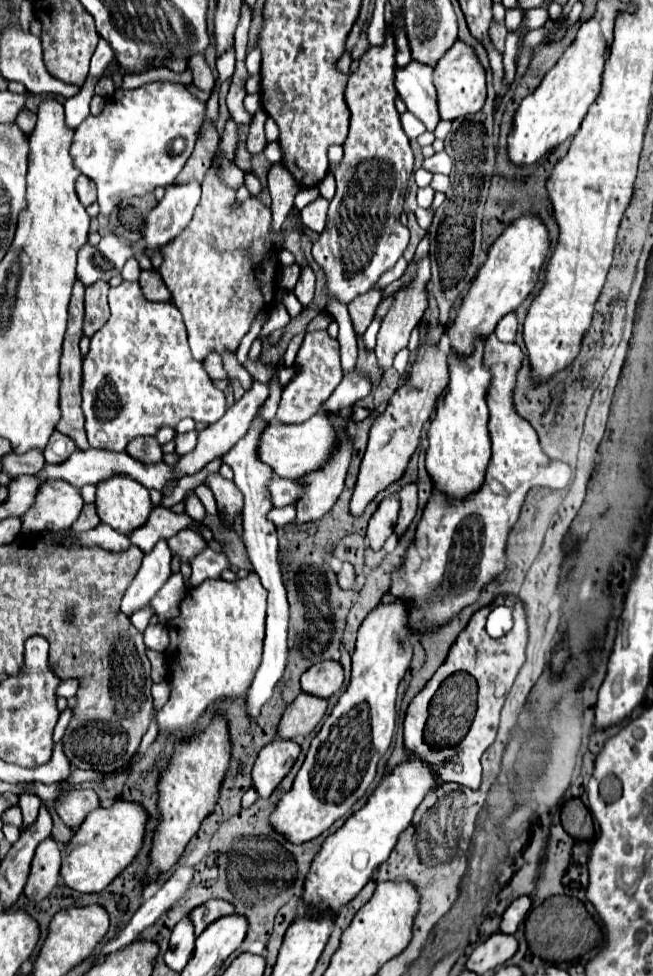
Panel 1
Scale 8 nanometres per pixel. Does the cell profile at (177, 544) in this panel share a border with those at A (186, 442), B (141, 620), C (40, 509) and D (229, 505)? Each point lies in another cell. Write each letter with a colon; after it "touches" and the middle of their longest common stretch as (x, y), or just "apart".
A: apart
B: apart
C: apart
D: apart

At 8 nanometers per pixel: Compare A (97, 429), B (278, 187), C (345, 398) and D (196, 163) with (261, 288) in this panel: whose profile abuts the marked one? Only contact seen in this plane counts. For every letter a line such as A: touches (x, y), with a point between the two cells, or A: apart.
A: touches (186, 332)
B: touches (271, 222)
C: apart
D: touches (204, 175)

